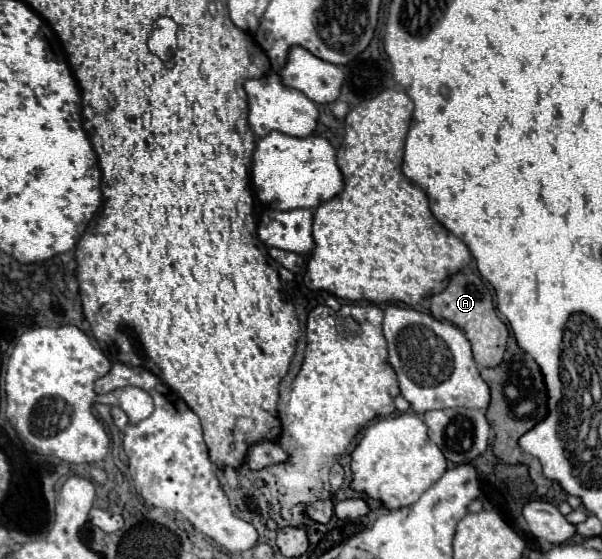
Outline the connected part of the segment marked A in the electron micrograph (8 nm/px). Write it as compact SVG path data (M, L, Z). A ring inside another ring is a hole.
M460 271L456 273L448 287L432 297L432 315L438 321L450 321L458 325L464 333L466 339L472 345L472 353L478 365L482 367L496 367L502 361L502 355L506 351L506 341L508 341L508 327L498 319L492 303L492 295L486 287L486 283L472 271Z

